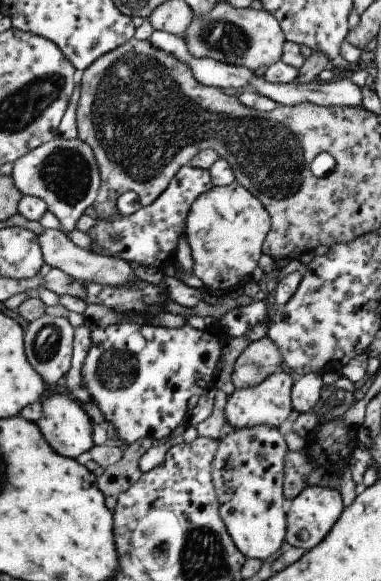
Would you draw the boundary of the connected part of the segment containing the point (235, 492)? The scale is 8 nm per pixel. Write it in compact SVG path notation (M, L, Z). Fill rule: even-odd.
M265 425L234 428L218 440L212 461L218 512L233 543L247 558L263 561L276 554L286 541L284 463L288 451L279 428Z

